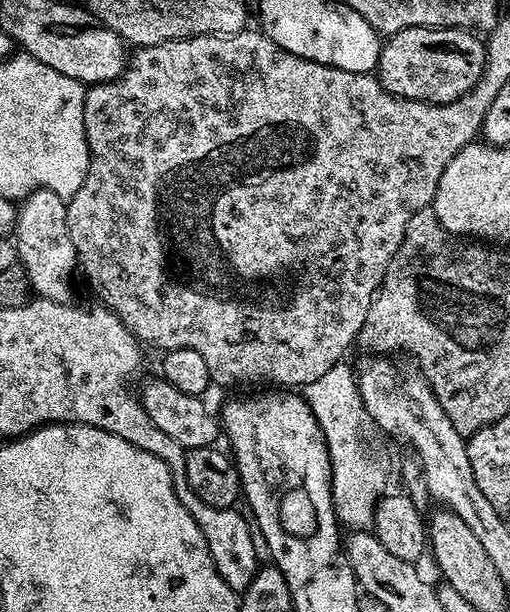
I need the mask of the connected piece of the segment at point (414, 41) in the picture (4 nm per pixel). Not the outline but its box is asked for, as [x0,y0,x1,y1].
[377,25,487,105]

